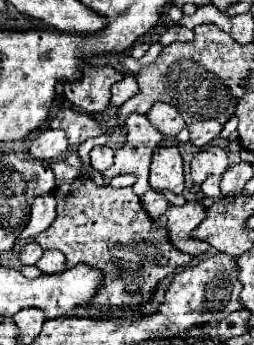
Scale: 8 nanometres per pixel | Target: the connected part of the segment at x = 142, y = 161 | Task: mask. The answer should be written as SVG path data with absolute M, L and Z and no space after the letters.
M130 114L126 120L126 144L116 150L114 166L102 174L108 178L118 174L132 174L136 178L134 192L142 196L146 190L150 190L148 184L150 158L158 144L162 142L162 138L164 134L160 134L146 116Z

